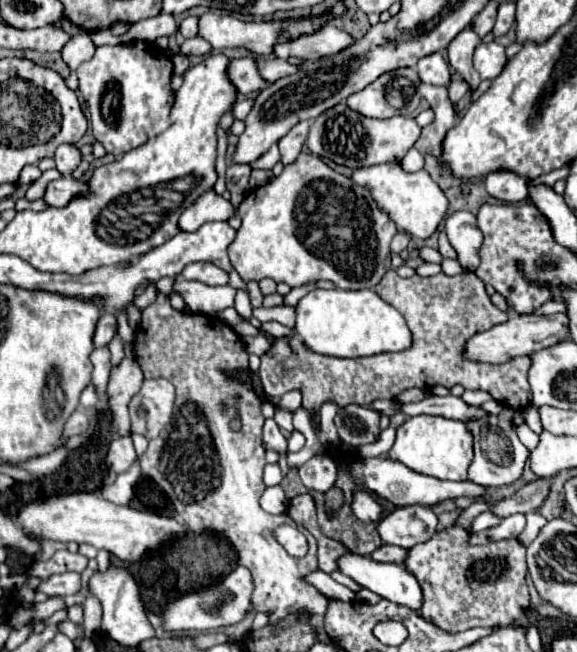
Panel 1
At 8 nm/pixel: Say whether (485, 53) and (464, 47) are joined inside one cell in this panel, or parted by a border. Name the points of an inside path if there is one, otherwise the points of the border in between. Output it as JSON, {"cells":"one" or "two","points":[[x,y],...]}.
{"cells":"two","points":[[481,41],[480,44],[478,44],[478,47],[476,48],[476,51],[473,55],[473,65],[474,68],[478,71],[481,81]]}

